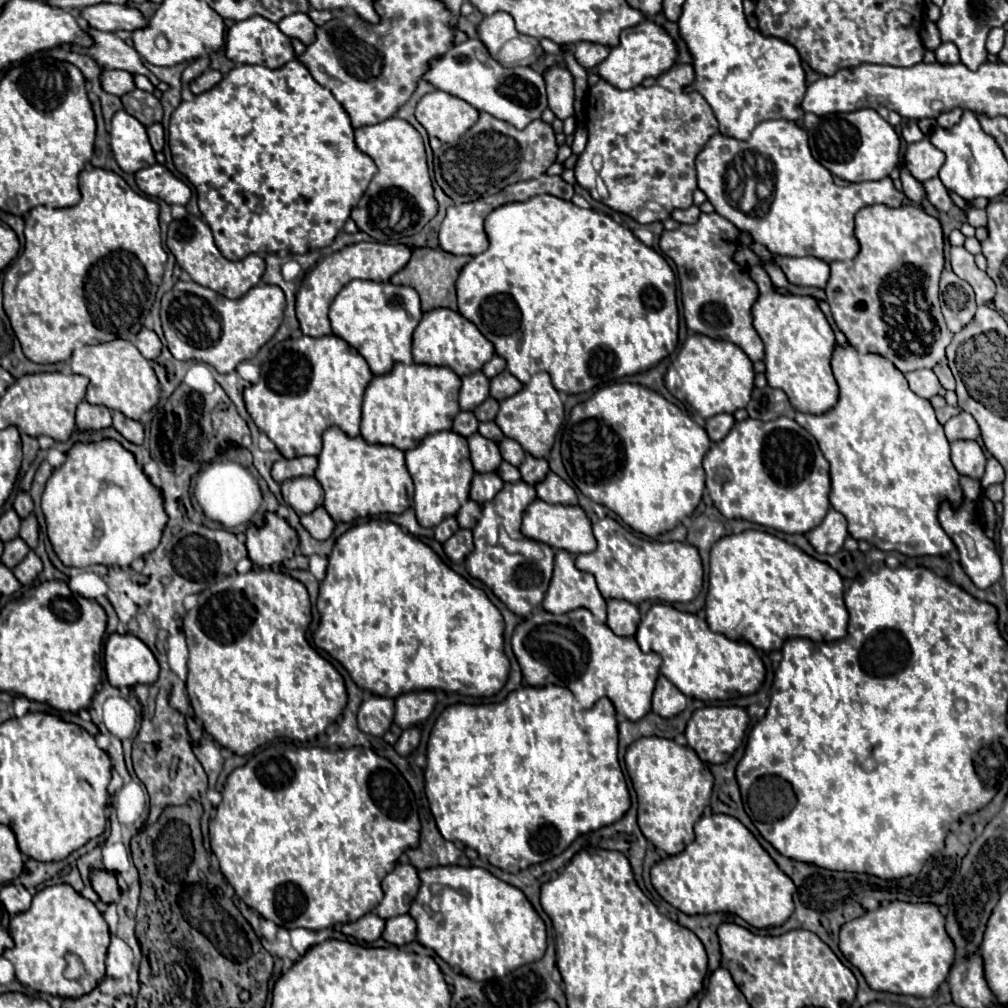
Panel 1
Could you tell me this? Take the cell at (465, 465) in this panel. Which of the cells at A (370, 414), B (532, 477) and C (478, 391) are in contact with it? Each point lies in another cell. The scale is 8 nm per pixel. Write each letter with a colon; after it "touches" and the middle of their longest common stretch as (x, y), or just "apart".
A: touches (427, 435)
B: apart
C: apart

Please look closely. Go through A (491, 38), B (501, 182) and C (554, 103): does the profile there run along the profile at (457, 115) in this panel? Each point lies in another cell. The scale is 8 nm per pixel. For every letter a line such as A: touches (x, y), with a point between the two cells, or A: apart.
A: apart
B: touches (464, 131)
C: apart

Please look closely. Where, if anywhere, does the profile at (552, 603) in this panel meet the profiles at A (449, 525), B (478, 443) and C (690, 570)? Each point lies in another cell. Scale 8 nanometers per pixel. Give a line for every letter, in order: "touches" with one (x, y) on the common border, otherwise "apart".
A: apart
B: apart
C: touches (593, 577)

